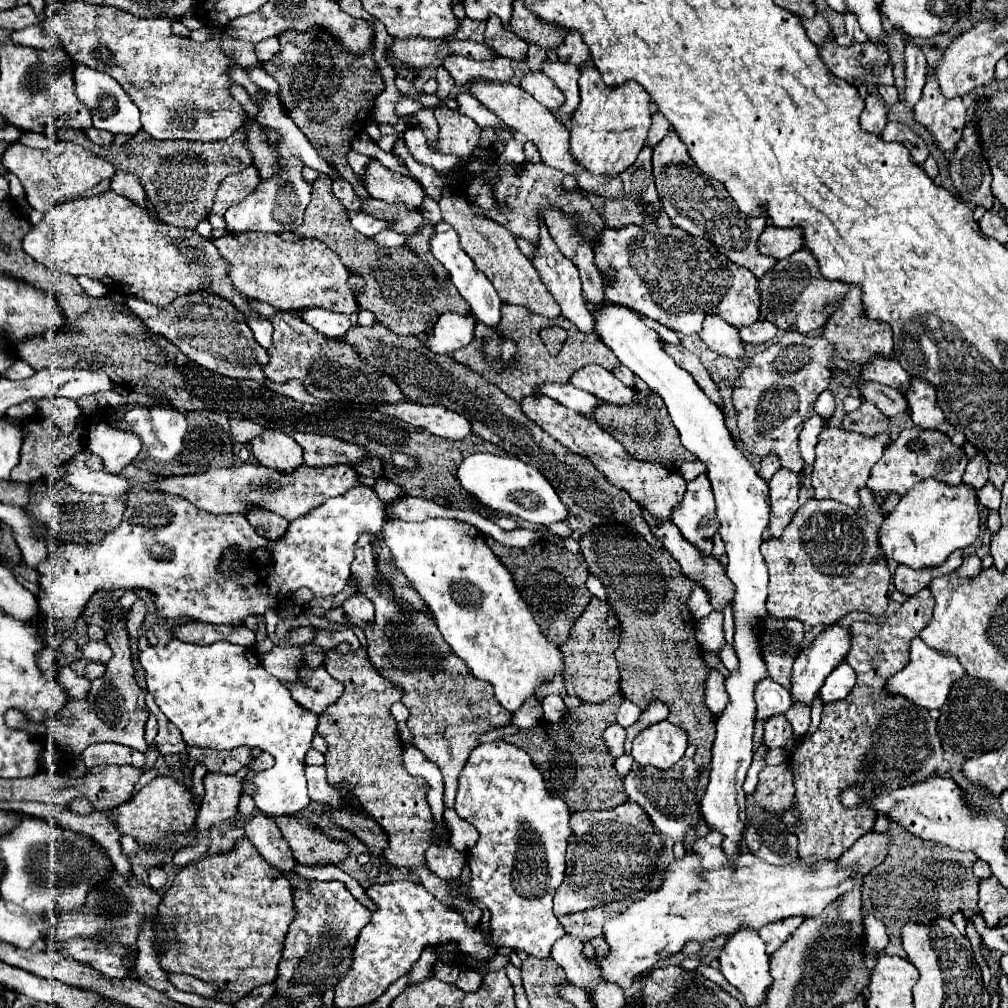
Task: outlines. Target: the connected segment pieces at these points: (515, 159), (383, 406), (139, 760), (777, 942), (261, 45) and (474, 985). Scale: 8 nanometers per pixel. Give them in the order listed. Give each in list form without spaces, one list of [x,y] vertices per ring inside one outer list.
[[[515,138],[507,140],[505,142],[505,152],[497,158],[497,164],[499,166],[505,166],[505,164],[525,164],[525,154],[523,154],[523,144],[517,142]]]
[[[405,401],[381,403],[377,408],[383,414],[425,428],[427,432],[447,440],[461,440],[471,434],[471,422],[465,416],[447,410],[445,406],[423,406],[413,401]]]
[[[93,744],[81,752],[81,760],[87,768],[99,766],[99,764],[129,764],[129,766],[143,766],[145,754],[131,750],[129,746],[119,744]]]
[[[791,916],[787,920],[781,920],[781,922],[761,928],[759,936],[767,944],[767,954],[771,956],[775,950],[779,950],[785,944],[785,940],[797,930],[797,926],[801,922],[803,922],[803,916]]]
[[[273,36],[273,38],[265,38],[265,40],[261,40],[261,42],[255,42],[253,46],[255,46],[257,58],[263,60],[263,62],[267,62],[273,54],[279,52],[279,42],[277,42],[275,36]]]
[[[474,970],[461,971],[455,984],[465,992],[475,992],[481,985],[481,976]]]

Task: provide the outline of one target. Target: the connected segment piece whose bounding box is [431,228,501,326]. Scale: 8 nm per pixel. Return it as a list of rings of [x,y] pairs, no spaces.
[[[451,228],[447,232],[435,232],[435,236],[431,238],[431,252],[433,256],[447,268],[449,276],[451,276],[451,282],[455,284],[455,288],[459,290],[459,294],[469,302],[471,306],[471,314],[475,314],[477,320],[489,324],[489,326],[497,326],[499,320],[501,320],[501,298],[497,296],[497,292],[493,290],[493,284],[489,282],[489,278],[477,270],[477,266],[473,264],[473,260],[461,250],[461,244],[459,244],[459,238],[457,238],[457,232]]]

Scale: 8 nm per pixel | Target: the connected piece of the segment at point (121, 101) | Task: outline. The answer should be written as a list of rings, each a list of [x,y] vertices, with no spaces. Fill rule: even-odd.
[[[77,64],[75,66],[75,92],[81,98],[81,102],[89,106],[95,128],[107,130],[111,134],[127,134],[127,136],[135,136],[141,130],[139,108],[131,102],[131,98],[121,90],[121,86],[109,74]]]

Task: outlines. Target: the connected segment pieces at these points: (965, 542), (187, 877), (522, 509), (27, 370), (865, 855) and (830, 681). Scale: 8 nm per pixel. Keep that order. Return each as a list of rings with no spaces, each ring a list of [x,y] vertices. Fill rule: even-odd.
[[[935,478],[919,482],[901,498],[897,508],[889,512],[879,530],[879,544],[885,558],[893,558],[899,564],[911,568],[937,566],[947,560],[955,550],[971,546],[979,536],[979,498],[973,486],[951,486]]]
[[[249,840],[237,842],[237,846],[227,854],[213,854],[181,868],[181,872],[163,894],[159,914],[153,920],[155,952],[165,972],[189,972],[195,978],[189,974],[169,974],[169,982],[183,992],[195,992],[207,998],[211,998],[217,988],[217,996],[213,996],[213,1000],[225,1004],[235,1004],[255,986],[273,982],[281,958],[281,942],[289,922],[293,920],[291,892],[293,886],[289,878],[269,866]],[[159,926],[165,930],[163,938],[157,934]]]
[[[473,454],[461,462],[457,468],[457,478],[461,486],[473,494],[479,502],[497,510],[499,514],[517,516],[527,522],[551,526],[557,522],[567,522],[571,510],[561,502],[559,494],[551,482],[533,466],[511,456],[493,456],[493,454]]]
[[[17,360],[15,366],[9,370],[9,374],[7,374],[5,378],[9,378],[9,380],[23,380],[23,378],[29,378],[29,376],[33,376],[33,374],[35,374],[35,370],[33,370],[27,362]]]
[[[867,832],[859,838],[859,842],[849,848],[845,854],[841,854],[841,866],[857,866],[857,874],[865,874],[871,868],[879,866],[887,852],[889,852],[889,844],[891,844],[891,836],[885,832]]]
[[[841,662],[825,680],[825,684],[819,690],[819,696],[823,702],[833,702],[833,700],[843,700],[855,686],[857,682],[857,672],[847,664]]]

